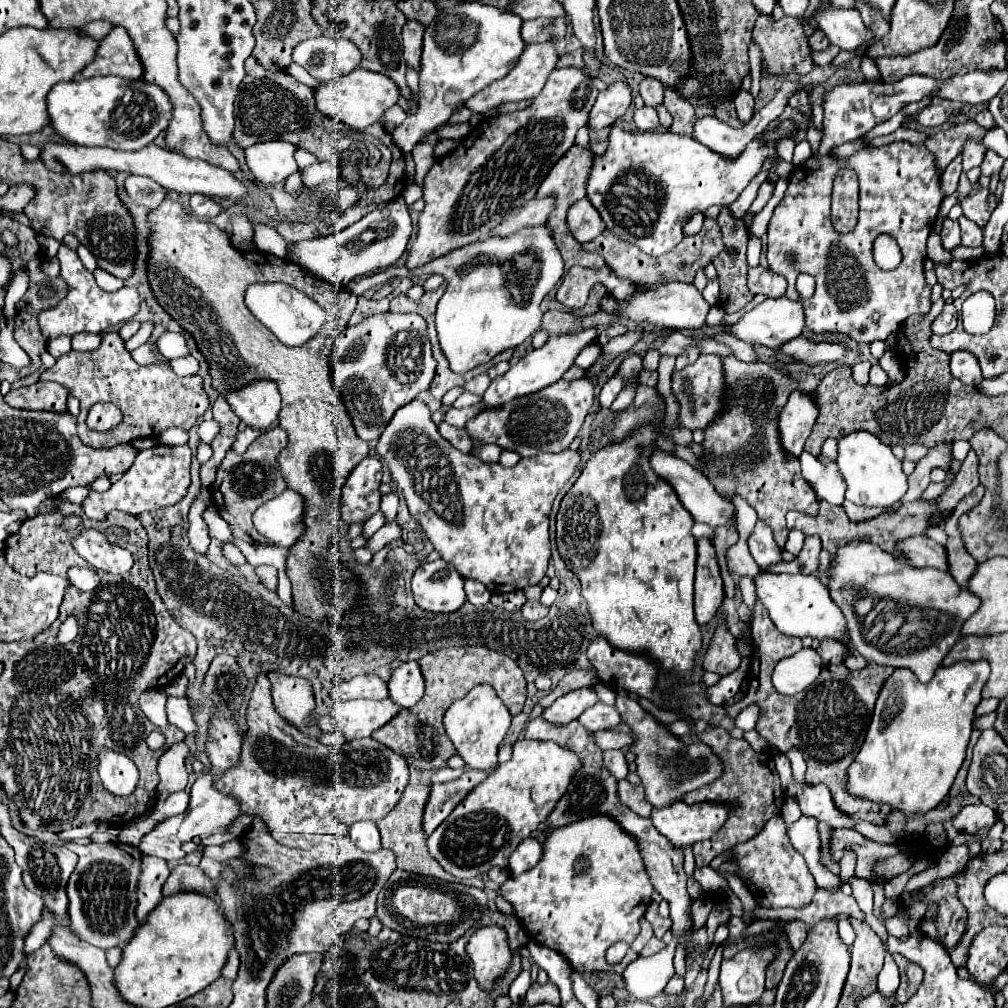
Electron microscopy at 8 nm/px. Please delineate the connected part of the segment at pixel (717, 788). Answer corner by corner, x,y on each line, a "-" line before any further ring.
724,728
704,730
696,736
696,742
704,744
712,752
716,752
716,756
722,762
722,774
712,784
688,792
682,800
689,805
696,804
696,802
722,802
722,804
732,806
724,826
712,838
696,842
692,846
696,866
708,866
724,850
756,836
762,830
762,826
766,824
766,820
782,810
784,794
780,790
780,778
774,768
774,758
770,754
754,752
746,740
730,738
728,730
724,730

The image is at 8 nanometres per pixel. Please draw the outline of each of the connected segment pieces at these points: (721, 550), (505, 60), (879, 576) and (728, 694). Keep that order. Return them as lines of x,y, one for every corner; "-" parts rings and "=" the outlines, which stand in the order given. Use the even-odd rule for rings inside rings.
716,528
714,530
714,548
718,554
718,562
722,568
722,578
730,576
728,564
726,564
726,552
730,546
734,546
738,540
738,532
730,532
730,528
=
478,2
446,4
438,10
438,16
426,26
424,32
418,108
392,132
394,142
404,154
412,152
416,144
434,134
438,126
446,124
452,112
470,96
490,82
504,78
516,66
520,54
524,52
520,26
520,16
=
852,542
836,552
834,564
830,564
828,570
828,592
848,620
852,646
866,660
874,660
876,664
892,668
908,668
918,676
920,682
932,680
946,652
960,638
966,616
970,616
980,604
980,600
966,592
966,588
954,584
954,578
948,572
936,568
910,568
910,564
904,560
894,558
870,542
-
858,596
878,596
878,600
906,600
906,604
914,604
914,608
930,608
930,612
934,612
934,620
930,620
926,644
918,644
918,648
910,648
910,652
902,652
902,656
890,656
890,652
882,652
882,648
874,648
874,644
862,636
862,624
858,624
858,616
854,616
854,600
858,600
=
744,658
742,664
740,664
740,668
738,668
736,672
720,678
714,686
708,686
708,688
706,688
706,698
708,698
708,702
712,702
712,704
724,704
724,702
730,700
732,696
736,696
738,690
740,690
740,682
742,682
746,670
748,670
748,660

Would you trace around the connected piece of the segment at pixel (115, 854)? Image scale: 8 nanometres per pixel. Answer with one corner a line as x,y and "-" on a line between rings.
120,842
110,844
64,844
78,854
76,870
68,882
70,896
70,928
78,936
98,948
124,946
134,936
140,922
136,920
136,884
140,876
142,852
134,846
124,846

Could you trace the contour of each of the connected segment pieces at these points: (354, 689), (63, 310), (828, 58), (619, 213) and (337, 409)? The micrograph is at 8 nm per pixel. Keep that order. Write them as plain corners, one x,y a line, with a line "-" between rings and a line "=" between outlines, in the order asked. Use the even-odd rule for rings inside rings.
362,674
348,682
334,686
330,692
332,700
356,700
356,698
370,698
370,700
384,700
388,698
386,682
376,674
=
64,242
56,254
56,258
60,260
60,276
68,282
68,296
56,306
56,308
50,308
50,310
44,310
40,314
40,328
44,332
44,336
50,340
54,336
60,336
60,334
66,334
66,336
74,336
76,332
94,332
94,334
100,334
104,330
108,330
110,326
116,326
116,324
124,324
128,320
132,320
140,308
140,296
138,296
138,290
136,288
120,288
118,292
104,292
98,288
96,280
94,280
94,274
88,272
76,250
70,250
=
830,45
824,51
812,51
811,58
815,65
830,64
840,52
840,48
836,45
=
780,122
778,130
752,140
738,160
726,160
690,136
672,132
632,134
620,126
612,126
608,150
602,156
594,156
586,182
586,198
600,212
610,232
638,246
644,254
662,256
682,240
682,224
692,214
706,212
714,204
730,206
760,172
764,160
776,154
774,146
760,146
760,140
786,138
792,128
792,122
-
638,174
648,174
650,180
642,180
=
166,198
148,214
150,258
146,266
148,282
158,304
196,340
198,350
208,362
212,388
226,394
256,380
272,380
282,394
280,428
288,434
288,446
278,456
278,468
286,488
304,498
304,534
288,550
286,576
292,582
292,598
298,614
340,624
340,620
362,604
362,582
354,572
336,560
336,532
340,520
340,496
348,474
368,456
368,442
356,436
352,420
342,404
340,391
333,387
330,373
330,348
334,336
344,328
330,320
322,332
302,348
286,348
266,326
258,324
244,304
244,292
254,282
290,284
314,302
348,302
348,290
334,288
318,280
288,260
232,248
224,230
202,222
184,212
178,202

